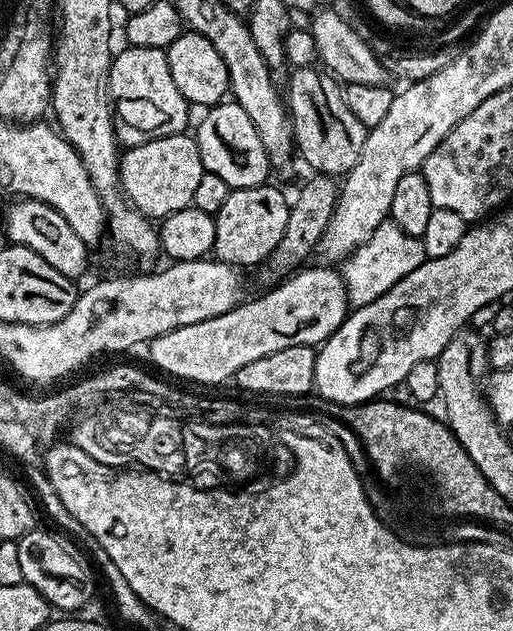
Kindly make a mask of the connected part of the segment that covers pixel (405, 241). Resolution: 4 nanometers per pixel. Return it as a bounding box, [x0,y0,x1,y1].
[340,219,426,307]

